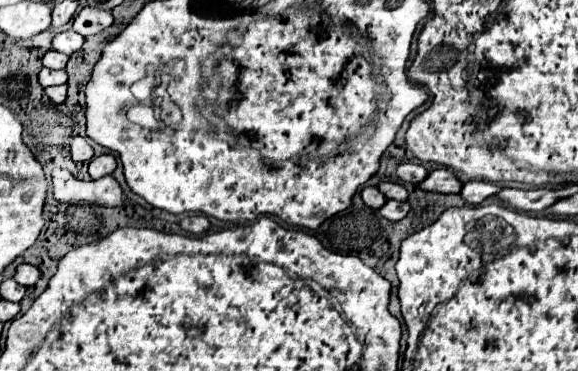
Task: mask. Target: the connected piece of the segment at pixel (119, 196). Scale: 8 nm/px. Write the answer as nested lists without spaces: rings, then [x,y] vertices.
[[[53,169],[51,185],[53,197],[59,203],[97,203],[103,207],[117,207],[125,199],[119,183],[109,175],[99,181],[81,181],[65,169]]]

